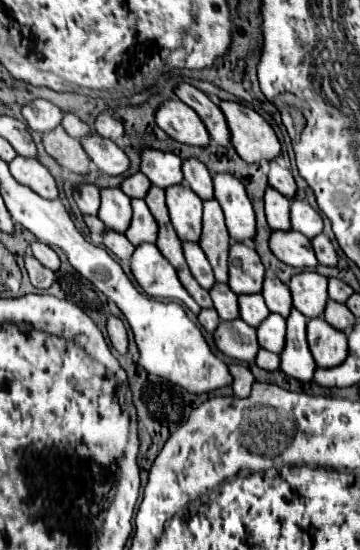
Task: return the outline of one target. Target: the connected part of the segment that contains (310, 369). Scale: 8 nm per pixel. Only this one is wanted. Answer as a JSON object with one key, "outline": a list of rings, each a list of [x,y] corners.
{"outline":[[[292,309],[290,317],[286,319],[288,333],[286,333],[286,347],[280,353],[282,359],[282,371],[302,383],[314,379],[316,361],[308,349],[306,341],[306,323],[308,319],[300,315],[300,311]]]}

